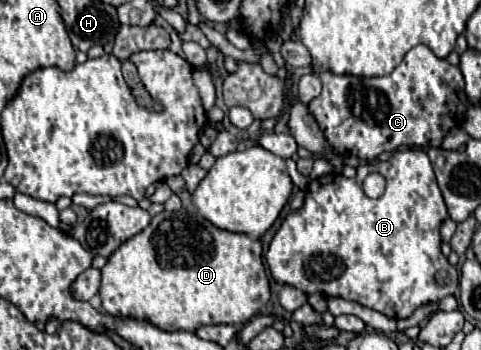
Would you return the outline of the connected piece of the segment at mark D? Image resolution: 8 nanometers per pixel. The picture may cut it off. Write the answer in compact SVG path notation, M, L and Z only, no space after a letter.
M186 209L180 211L162 211L160 215L152 217L150 225L140 231L140 235L134 235L132 239L124 241L110 257L108 263L102 267L102 285L100 285L100 293L102 297L102 309L110 315L122 315L122 317L136 317L136 319L146 319L152 325L164 329L164 331L196 331L202 325L214 325L214 323L226 323L226 325L234 325L234 327L242 327L244 323L248 323L254 315L258 315L262 311L262 307L270 301L270 281L262 263L262 243L258 239L250 239L248 235L242 233L232 233L232 231L224 231L214 227L210 221L206 221L200 215L192 215Z

